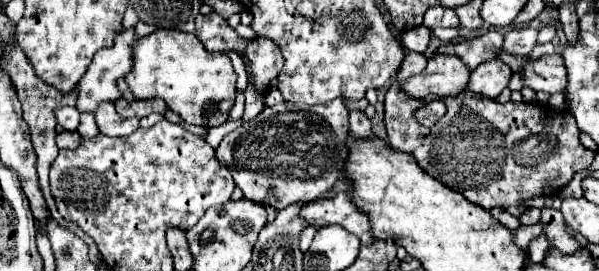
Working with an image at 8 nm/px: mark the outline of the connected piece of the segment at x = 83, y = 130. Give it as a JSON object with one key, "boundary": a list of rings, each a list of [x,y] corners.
{"boundary":[[[86,113],[86,115],[82,115],[84,119],[80,121],[80,127],[78,127],[78,133],[82,135],[82,137],[96,137],[98,135],[98,127],[96,127],[96,121],[92,119],[94,115],[92,113]]]}

